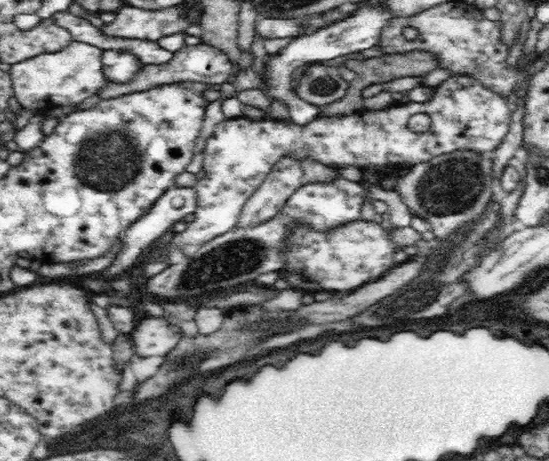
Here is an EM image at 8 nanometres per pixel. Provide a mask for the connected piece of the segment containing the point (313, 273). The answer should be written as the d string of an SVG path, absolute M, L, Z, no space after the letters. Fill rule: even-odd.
M357 220L357 224L345 223L345 228L337 228L337 232L315 231L309 232L305 223L293 233L293 240L289 240L289 256L285 256L285 264L278 272L278 280L289 282L290 288L303 292L347 292L363 286L365 282L373 282L381 278L389 270L396 267L394 256L403 252L406 247L415 245L421 239L420 234L411 227L391 227L387 230L372 220Z

